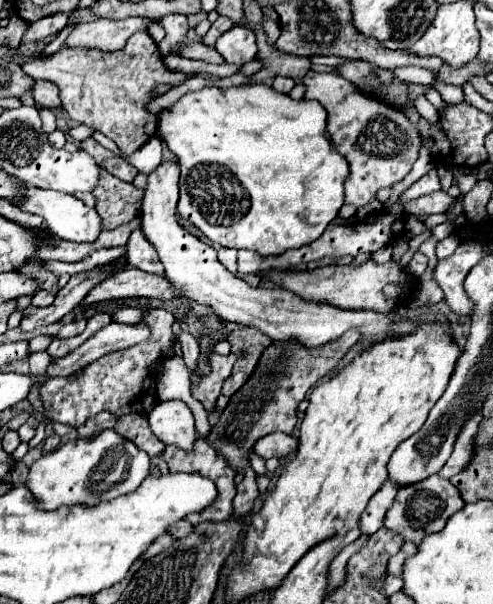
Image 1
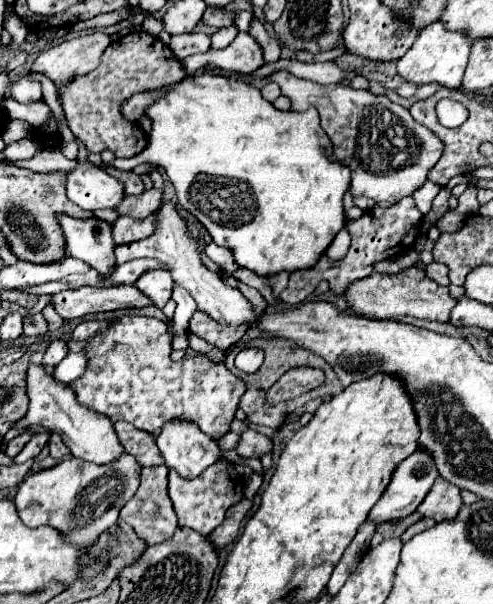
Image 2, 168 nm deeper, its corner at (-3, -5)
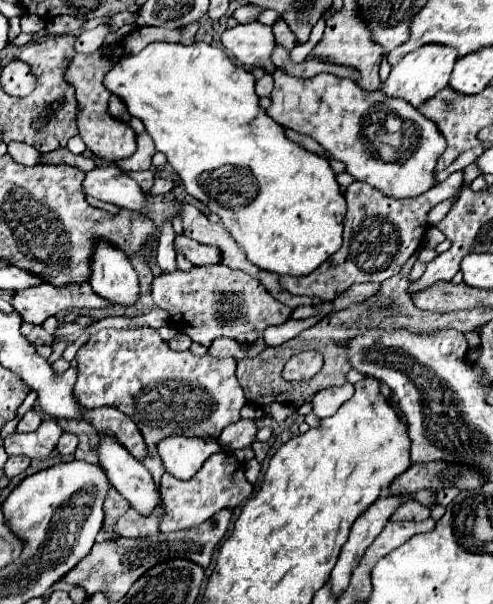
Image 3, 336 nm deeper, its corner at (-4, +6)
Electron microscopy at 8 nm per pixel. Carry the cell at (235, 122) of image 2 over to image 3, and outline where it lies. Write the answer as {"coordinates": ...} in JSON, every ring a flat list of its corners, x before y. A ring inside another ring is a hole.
{"coordinates":[[203,41,193,45,151,43,139,53,119,57,105,75,103,85,125,103,131,117,143,121,157,151,169,159,181,177,185,191,221,217,221,223,245,249,251,263,279,275,301,277,313,273,341,247,347,203,329,161,289,141,283,127,269,121,255,95,255,77,229,63,221,49]]}

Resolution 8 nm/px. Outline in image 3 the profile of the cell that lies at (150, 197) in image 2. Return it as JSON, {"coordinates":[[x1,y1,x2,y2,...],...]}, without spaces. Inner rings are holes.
{"coordinates":[[159,177,159,179,155,181,151,193,153,193,153,195,165,195,165,193,169,193,173,187,175,187,175,181,173,181,173,179,161,179,161,177]]}

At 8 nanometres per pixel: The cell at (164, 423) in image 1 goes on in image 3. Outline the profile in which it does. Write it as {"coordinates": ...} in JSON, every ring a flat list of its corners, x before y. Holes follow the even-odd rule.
{"coordinates":[[167,437,167,439,163,439,163,441,159,443,157,451,159,451,159,457,161,457,161,461,163,461,165,471,167,471,167,473,171,473,173,477,181,479,181,481,187,481,187,479,191,479,191,477,193,477,193,475,201,469,203,461,205,461,211,453,221,451,221,447,217,445,217,441,215,441,215,439,197,439,197,437,193,437,193,439,187,439,187,437]]}

